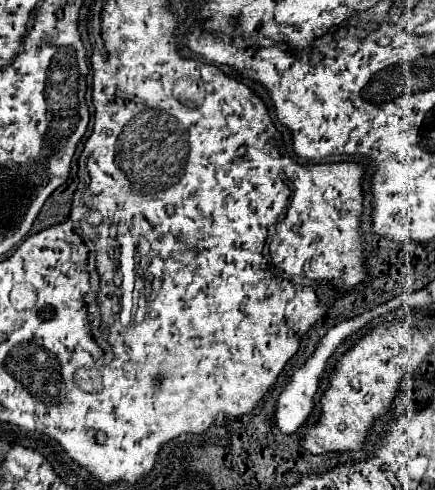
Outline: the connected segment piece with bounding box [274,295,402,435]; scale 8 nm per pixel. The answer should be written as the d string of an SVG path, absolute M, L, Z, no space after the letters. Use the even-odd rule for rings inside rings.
M398 295L398 297L394 297L394 299L390 299L390 301L382 303L382 305L376 305L374 309L364 311L364 313L358 315L358 317L352 317L352 319L340 321L340 323L336 323L332 329L328 329L328 333L316 343L314 353L308 357L308 361L306 361L298 371L294 371L294 375L292 375L290 381L288 381L288 385L284 387L284 391L282 391L280 397L278 397L276 413L274 413L274 421L276 421L276 427L278 427L282 433L286 433L286 435L296 433L296 431L300 429L300 425L308 419L308 415L312 413L312 409L314 409L314 395L316 395L316 391L318 391L320 377L322 377L322 373L326 371L326 361L332 357L334 349L336 349L346 337L350 337L350 335L356 333L360 327L364 327L368 321L372 321L374 317L380 317L380 315L392 311L392 309L398 307L398 305L402 305L402 295Z

